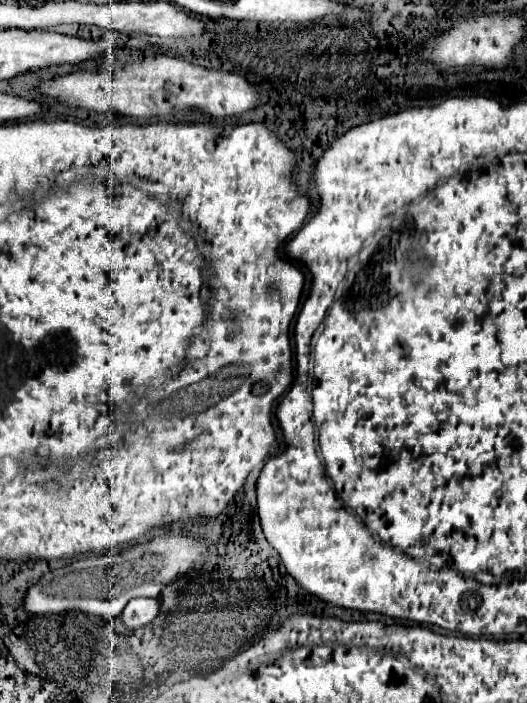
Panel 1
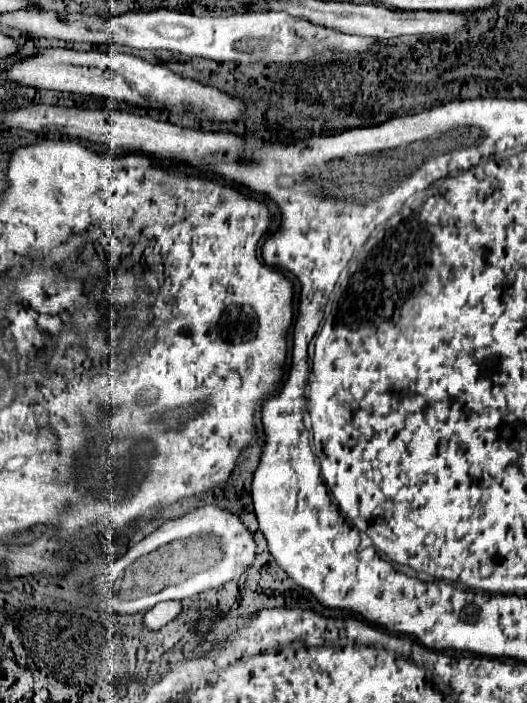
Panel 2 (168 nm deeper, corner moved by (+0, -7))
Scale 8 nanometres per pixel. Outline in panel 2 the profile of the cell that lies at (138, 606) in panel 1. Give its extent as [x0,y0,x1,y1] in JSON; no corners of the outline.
[145,601,181,629]

